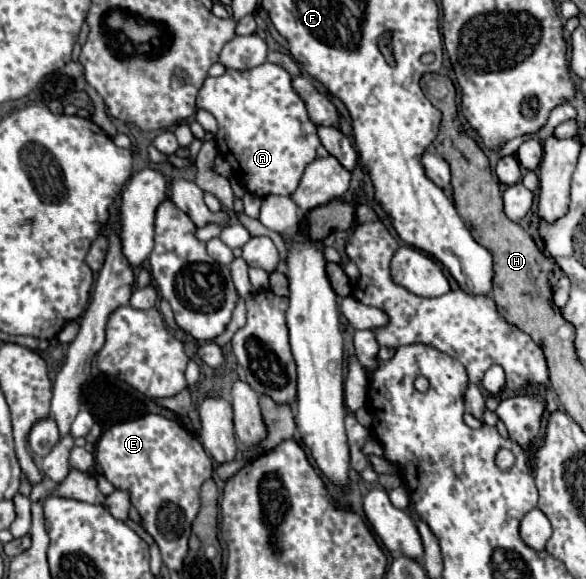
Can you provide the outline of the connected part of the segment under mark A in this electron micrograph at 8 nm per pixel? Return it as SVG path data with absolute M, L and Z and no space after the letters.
M263 63L249 71L227 69L221 77L207 77L197 95L197 109L205 109L217 119L219 131L215 141L221 157L229 161L235 179L257 197L271 193L291 195L299 185L299 177L303 175L305 167L317 158L316 150L321 145L317 127L307 117L305 105L299 101L295 89L291 87L291 76L279 65Z

